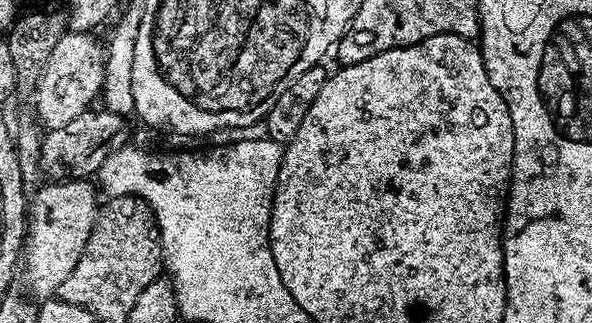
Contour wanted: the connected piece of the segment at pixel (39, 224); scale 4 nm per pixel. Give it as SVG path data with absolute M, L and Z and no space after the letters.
M89 179L46 182L35 192L38 193L33 193L28 204L24 268L26 264L29 295L35 301L45 302L58 293L72 270L76 270L76 262L80 262L80 254L84 254L84 246L98 221L100 200L98 204L99 193Z

